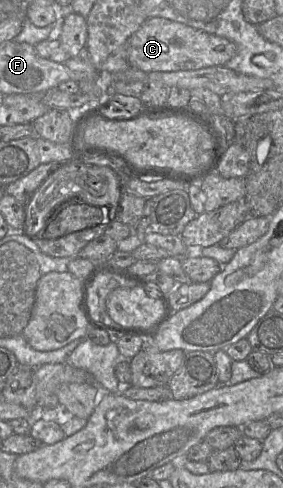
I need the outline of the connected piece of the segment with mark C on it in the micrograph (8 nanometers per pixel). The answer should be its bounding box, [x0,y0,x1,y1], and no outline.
[126,17,237,72]

